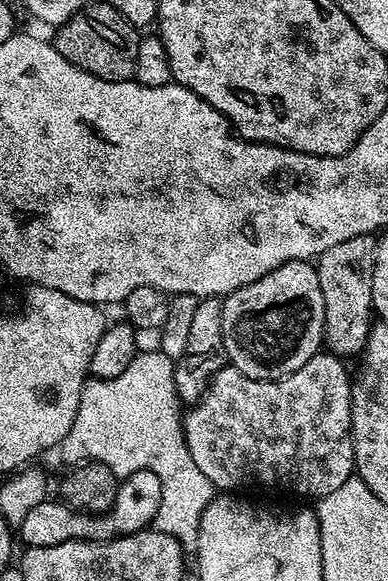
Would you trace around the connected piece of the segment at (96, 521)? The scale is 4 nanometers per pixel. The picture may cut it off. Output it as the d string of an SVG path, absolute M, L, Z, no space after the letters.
M135 471L118 484L113 506L106 513L82 513L57 499L46 499L39 507L31 507L27 519L19 526L22 546L55 547L64 541L111 541L115 537L131 537L140 529L150 528L156 522L163 487L159 475L151 471Z

